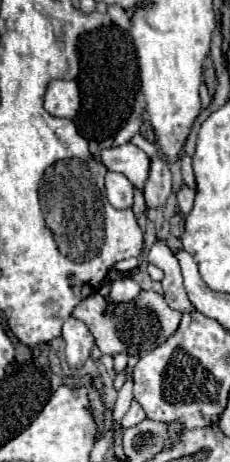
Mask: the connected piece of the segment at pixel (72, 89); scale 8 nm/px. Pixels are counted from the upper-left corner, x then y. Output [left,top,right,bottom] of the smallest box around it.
[44,80,80,118]

